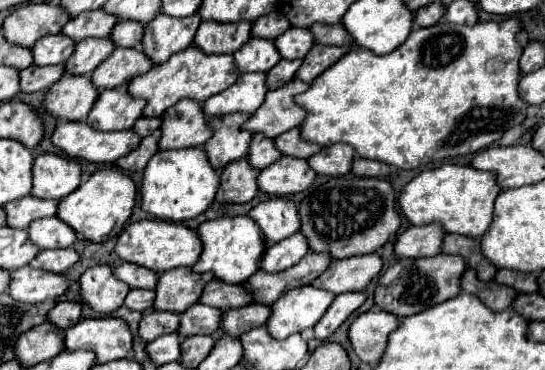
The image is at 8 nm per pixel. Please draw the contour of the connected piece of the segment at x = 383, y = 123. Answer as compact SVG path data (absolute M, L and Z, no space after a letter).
M516 17L504 19L504 21L480 21L476 25L456 25L456 23L446 23L446 21L438 21L432 27L420 27L414 29L410 33L410 37L394 51L386 53L386 55L376 55L368 49L356 49L350 51L348 55L344 55L338 63L334 63L330 69L326 69L320 77L316 77L310 83L310 89L304 91L302 95L296 95L296 103L300 107L306 109L306 119L302 123L302 137L306 141L318 143L322 147L334 145L334 143L348 143L356 149L358 157L364 159L376 159L400 169L416 169L420 165L434 165L434 163L442 163L450 157L462 157L462 155L470 155L470 153L478 153L490 145L494 145L508 129L512 129L514 125L520 125L526 119L526 101L518 95L518 81L520 81L520 55L522 55L522 45L518 43L516 35L522 31L522 23Z

